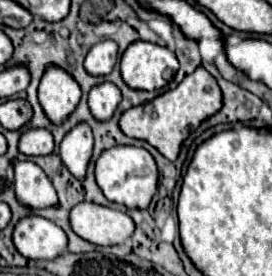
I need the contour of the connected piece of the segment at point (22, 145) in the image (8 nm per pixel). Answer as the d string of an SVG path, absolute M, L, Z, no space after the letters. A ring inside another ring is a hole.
M27 129L19 139L19 151L25 155L47 155L53 151L53 135L49 129Z

